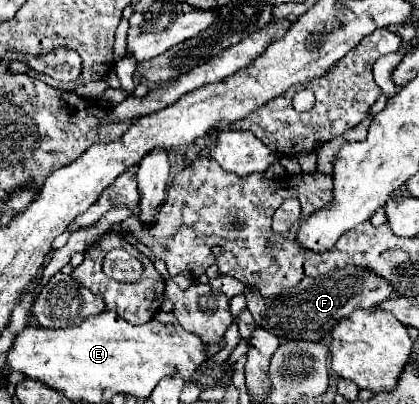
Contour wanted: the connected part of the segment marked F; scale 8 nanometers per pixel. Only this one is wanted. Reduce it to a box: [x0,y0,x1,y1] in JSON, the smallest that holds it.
[247,265,393,341]

